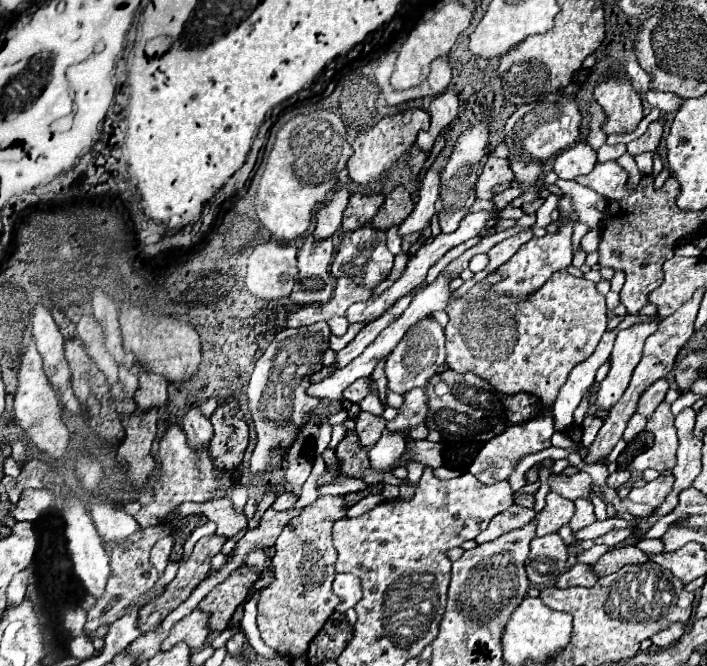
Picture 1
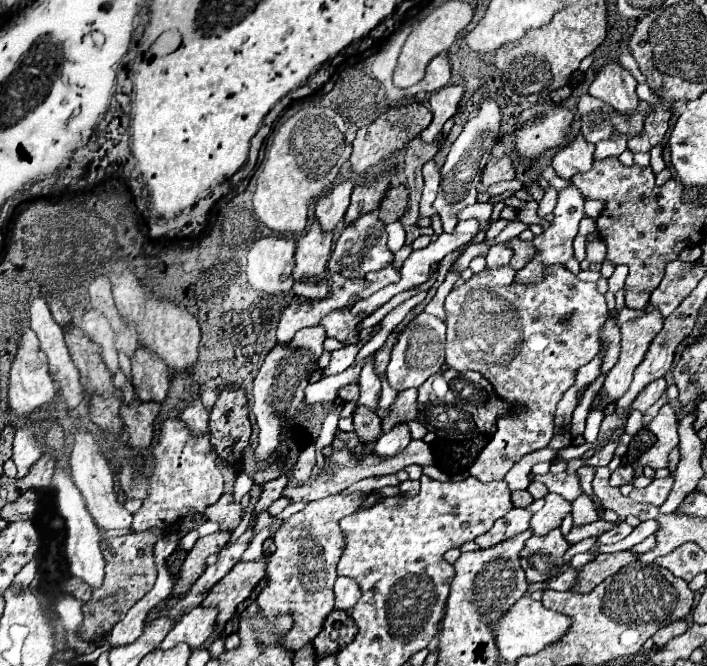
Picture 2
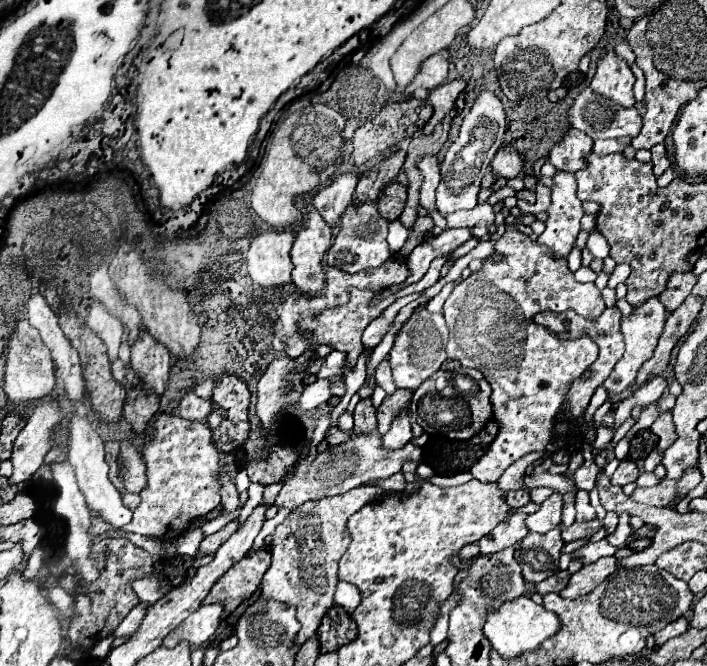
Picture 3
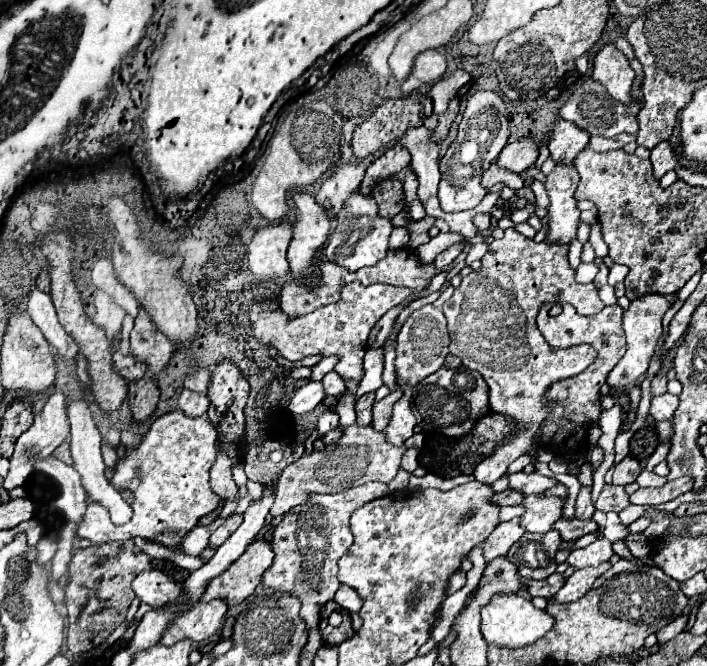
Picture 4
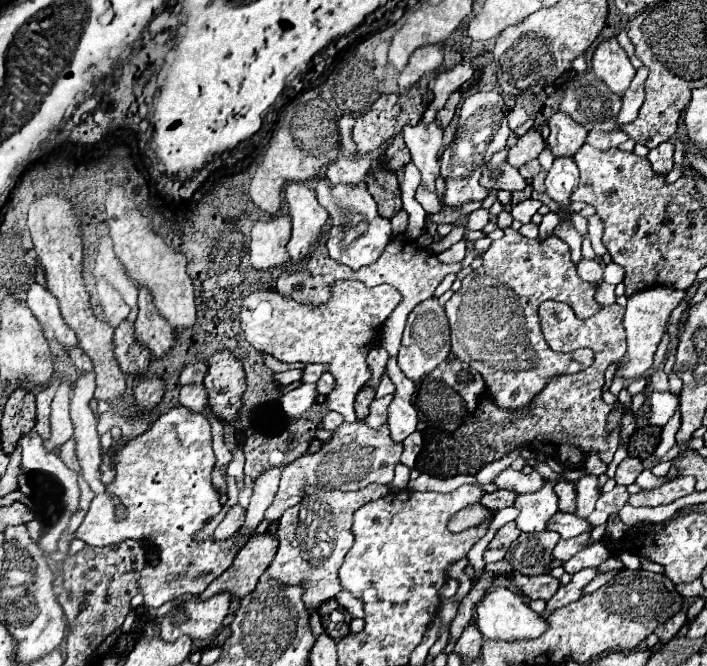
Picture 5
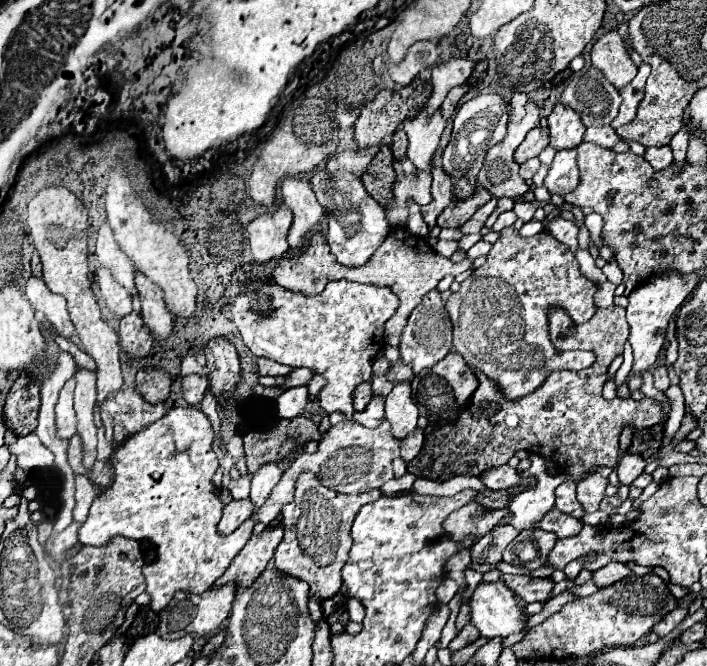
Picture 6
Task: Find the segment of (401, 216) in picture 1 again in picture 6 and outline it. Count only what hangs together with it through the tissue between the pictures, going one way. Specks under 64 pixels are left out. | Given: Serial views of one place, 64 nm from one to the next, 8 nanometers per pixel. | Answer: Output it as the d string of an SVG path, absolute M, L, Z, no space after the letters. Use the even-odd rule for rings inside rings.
M384 145L366 168L366 172L362 174L362 184L380 206L388 208L388 204L392 202L392 184L394 181L393 155L390 146Z

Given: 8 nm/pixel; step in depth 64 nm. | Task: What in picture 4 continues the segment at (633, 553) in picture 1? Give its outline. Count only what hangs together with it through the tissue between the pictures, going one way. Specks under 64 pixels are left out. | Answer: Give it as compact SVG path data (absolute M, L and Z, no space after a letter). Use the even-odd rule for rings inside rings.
M602 562L598 566L588 566L588 568L580 568L576 570L568 580L566 584L558 590L558 594L554 596L558 602L574 602L578 598L582 598L590 588L592 584L606 572L610 570L612 564L610 562Z

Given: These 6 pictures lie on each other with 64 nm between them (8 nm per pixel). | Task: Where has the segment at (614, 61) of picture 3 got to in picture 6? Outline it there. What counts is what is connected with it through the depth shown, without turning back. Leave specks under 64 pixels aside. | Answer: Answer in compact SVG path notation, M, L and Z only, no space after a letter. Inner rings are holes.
M616 30L604 34L594 44L592 66L598 68L616 90L624 88L624 84L628 84L638 72L638 68L630 60L630 56L624 48L624 42Z

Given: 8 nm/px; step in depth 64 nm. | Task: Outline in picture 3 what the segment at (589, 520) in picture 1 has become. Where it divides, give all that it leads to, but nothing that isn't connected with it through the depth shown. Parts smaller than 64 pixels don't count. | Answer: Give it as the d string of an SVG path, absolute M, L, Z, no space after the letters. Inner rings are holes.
M578 490L576 492L576 522L588 522L596 518L596 510L590 504L588 492Z

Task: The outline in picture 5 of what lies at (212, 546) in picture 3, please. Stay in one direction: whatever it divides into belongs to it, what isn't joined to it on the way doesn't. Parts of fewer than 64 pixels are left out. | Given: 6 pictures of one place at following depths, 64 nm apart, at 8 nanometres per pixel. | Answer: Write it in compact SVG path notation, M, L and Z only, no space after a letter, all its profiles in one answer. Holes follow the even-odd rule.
M234 506L234 508L230 508L230 512L226 514L226 518L220 522L220 526L216 528L216 532L214 532L214 540L216 542L222 542L222 540L228 540L230 536L234 536L238 530L240 530L240 526L244 524L244 508L240 508L240 506Z

